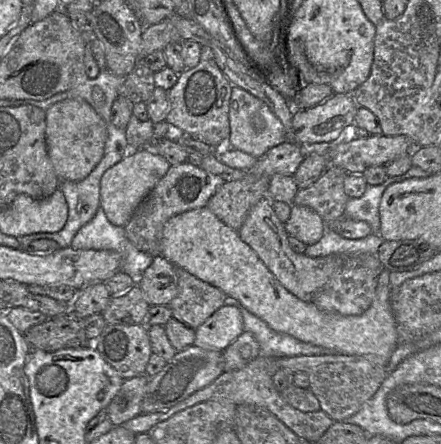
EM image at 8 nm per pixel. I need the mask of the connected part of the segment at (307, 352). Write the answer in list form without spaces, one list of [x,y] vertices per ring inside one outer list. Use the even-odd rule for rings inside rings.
[[[226,296],[225,305],[237,307],[243,317],[244,331],[252,332],[259,344],[259,356],[281,358],[333,354],[326,349],[299,341],[288,334],[274,331],[269,325],[249,312],[237,299]]]

